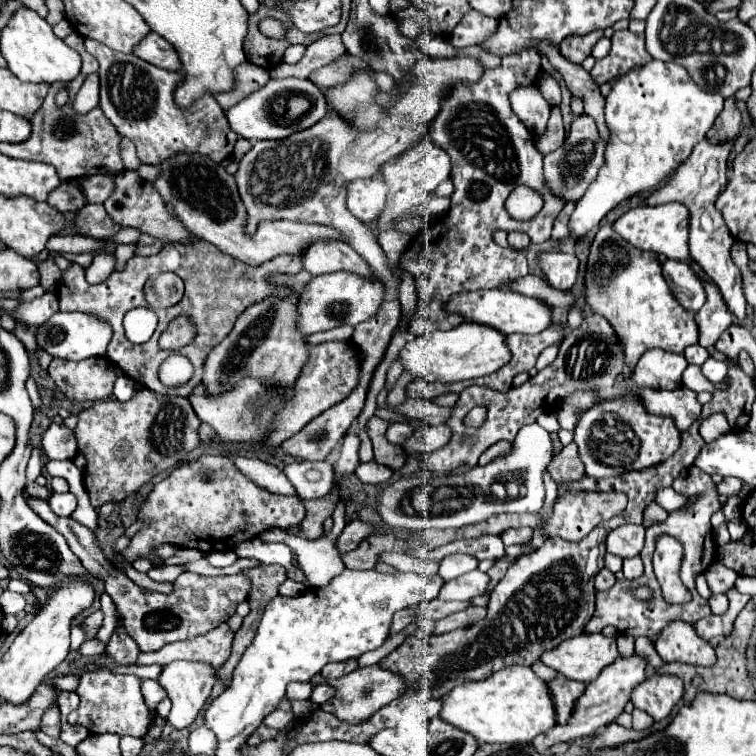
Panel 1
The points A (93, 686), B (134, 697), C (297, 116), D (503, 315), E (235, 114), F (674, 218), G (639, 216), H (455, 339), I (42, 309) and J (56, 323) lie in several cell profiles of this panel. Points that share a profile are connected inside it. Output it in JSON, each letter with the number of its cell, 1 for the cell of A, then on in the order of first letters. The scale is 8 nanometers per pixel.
{"A":1,"B":1,"C":2,"D":3,"E":2,"F":4,"G":4,"H":5,"I":6,"J":7}

